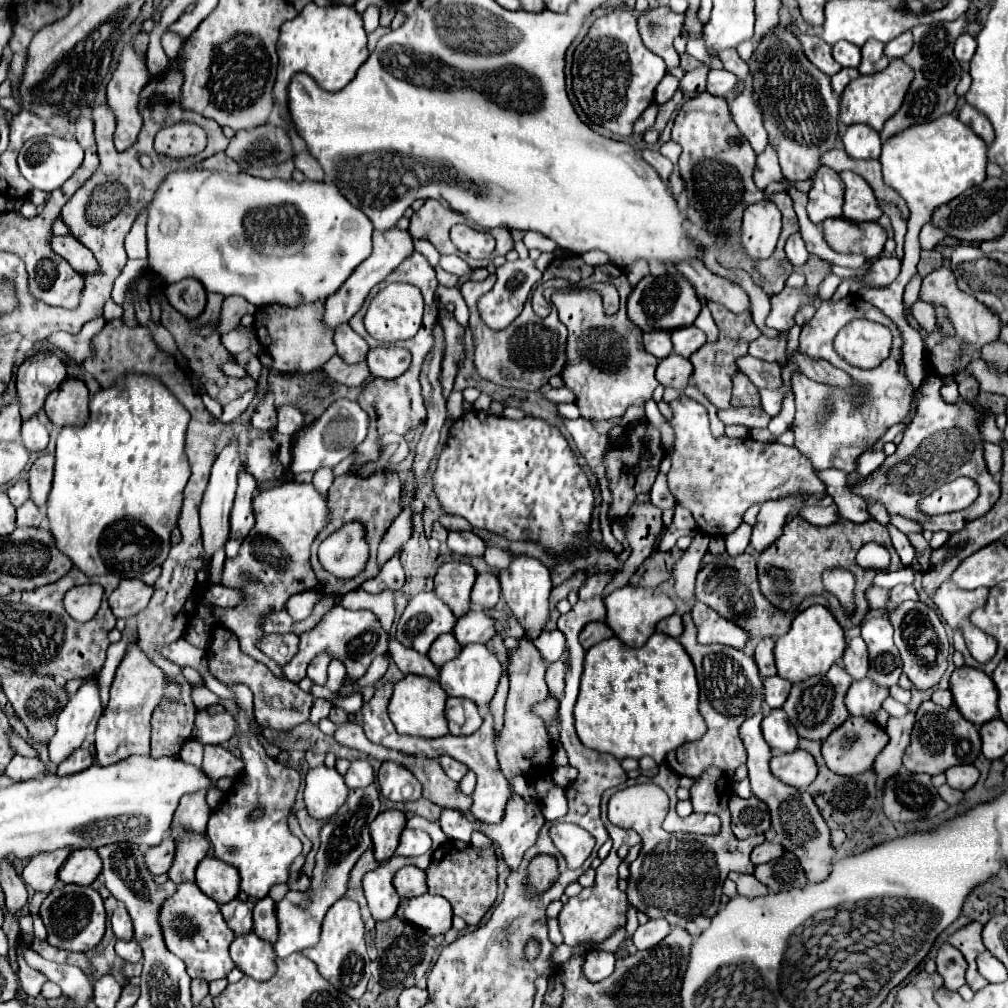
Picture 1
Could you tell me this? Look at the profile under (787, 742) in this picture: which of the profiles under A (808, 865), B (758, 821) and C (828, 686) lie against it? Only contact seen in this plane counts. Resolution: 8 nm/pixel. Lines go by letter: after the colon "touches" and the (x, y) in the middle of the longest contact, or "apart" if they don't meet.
A: touches (764, 736)
B: apart
C: touches (790, 722)

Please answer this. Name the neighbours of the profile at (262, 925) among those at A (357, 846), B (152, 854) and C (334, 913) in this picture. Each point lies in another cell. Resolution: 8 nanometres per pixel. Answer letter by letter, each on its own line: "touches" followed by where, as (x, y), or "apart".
A: touches (277, 922)
B: apart
C: apart

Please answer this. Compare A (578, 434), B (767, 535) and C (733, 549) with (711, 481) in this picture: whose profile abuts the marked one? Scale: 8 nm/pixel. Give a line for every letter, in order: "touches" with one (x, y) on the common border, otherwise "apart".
A: apart
B: touches (787, 496)
C: touches (734, 530)

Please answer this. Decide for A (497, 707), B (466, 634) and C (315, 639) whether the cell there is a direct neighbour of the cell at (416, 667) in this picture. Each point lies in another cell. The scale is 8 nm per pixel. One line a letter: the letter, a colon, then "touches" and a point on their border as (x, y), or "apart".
A: apart
B: apart
C: touches (387, 645)

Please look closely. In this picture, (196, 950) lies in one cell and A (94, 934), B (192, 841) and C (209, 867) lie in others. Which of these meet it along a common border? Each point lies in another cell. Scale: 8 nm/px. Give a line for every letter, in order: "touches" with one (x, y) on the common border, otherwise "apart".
A: apart
B: touches (185, 881)
C: touches (206, 893)

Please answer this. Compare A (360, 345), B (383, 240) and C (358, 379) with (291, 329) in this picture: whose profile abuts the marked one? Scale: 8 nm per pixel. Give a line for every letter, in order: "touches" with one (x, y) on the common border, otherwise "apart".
A: touches (334, 342)
B: touches (321, 319)
C: touches (326, 362)

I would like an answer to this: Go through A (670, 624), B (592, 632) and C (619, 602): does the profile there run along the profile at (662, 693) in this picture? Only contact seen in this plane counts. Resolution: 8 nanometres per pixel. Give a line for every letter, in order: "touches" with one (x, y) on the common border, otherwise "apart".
A: touches (667, 634)
B: touches (598, 642)
C: touches (629, 645)

